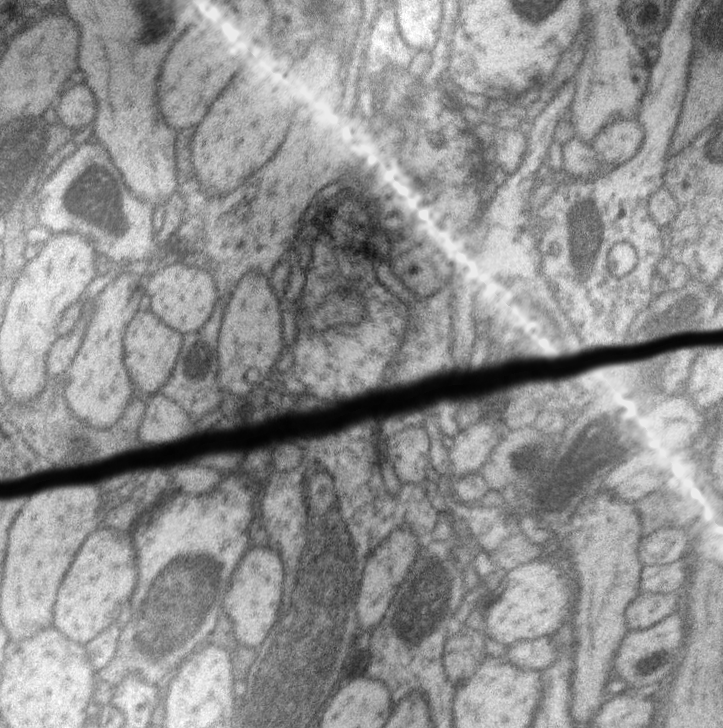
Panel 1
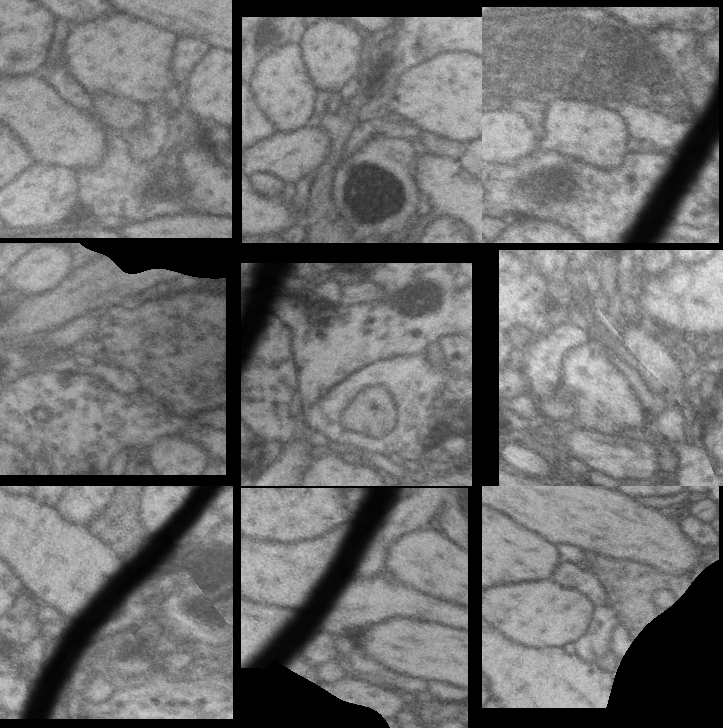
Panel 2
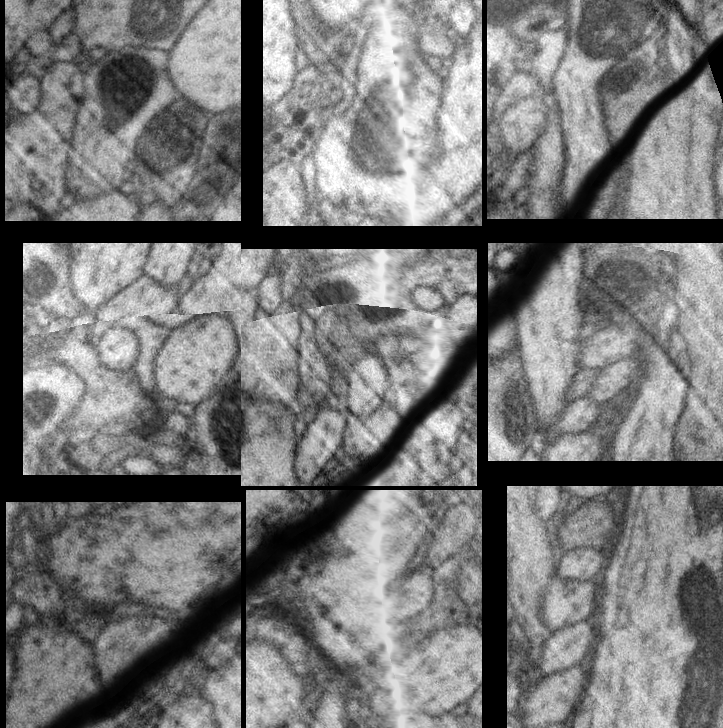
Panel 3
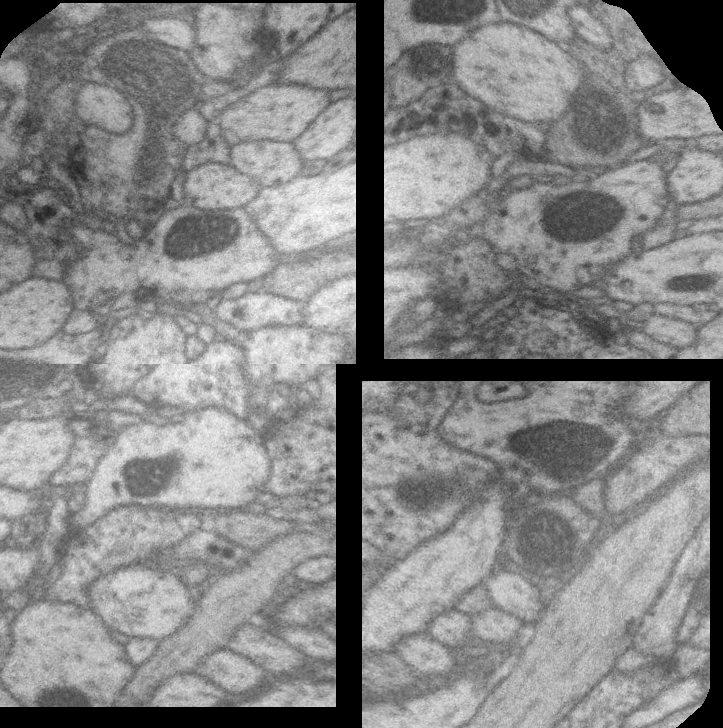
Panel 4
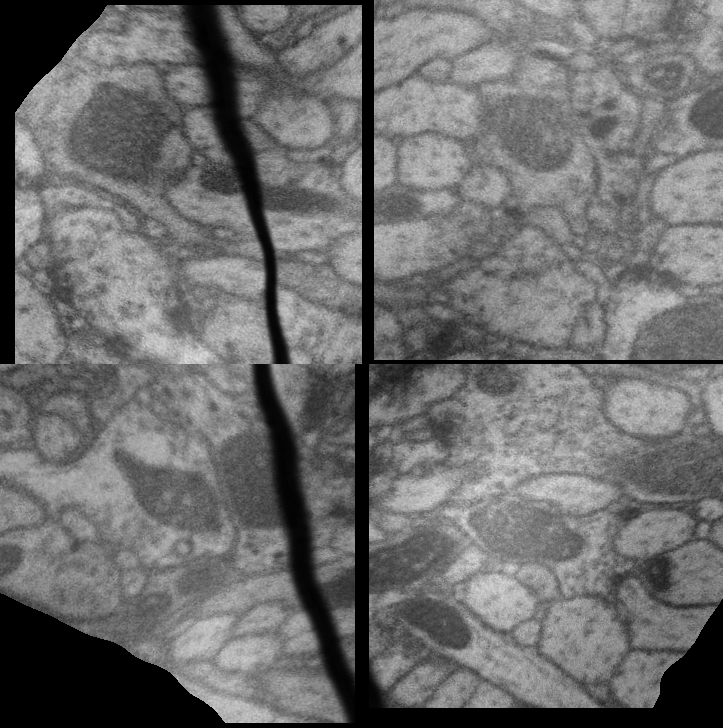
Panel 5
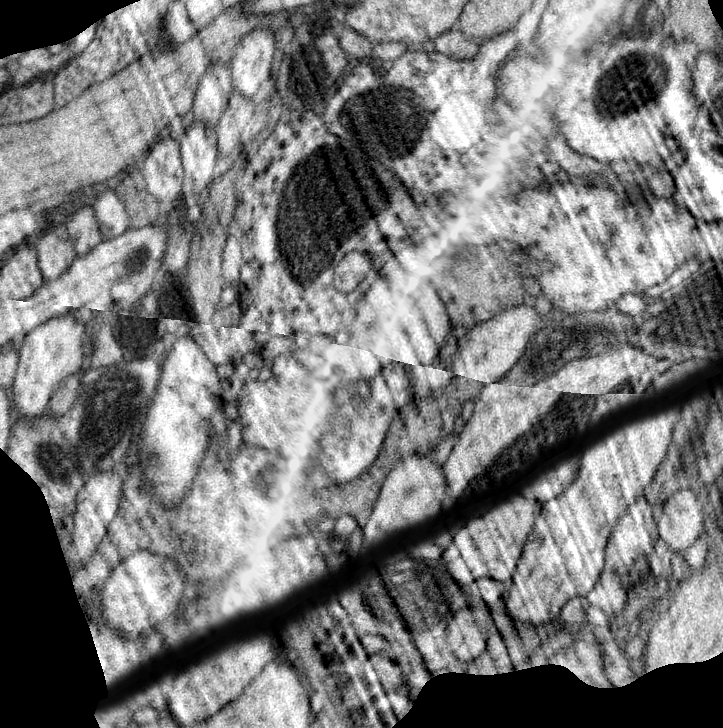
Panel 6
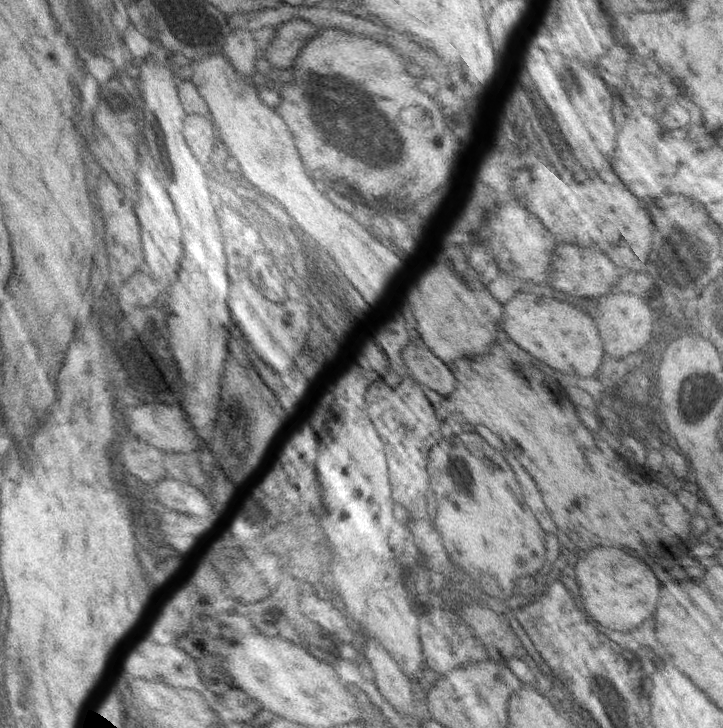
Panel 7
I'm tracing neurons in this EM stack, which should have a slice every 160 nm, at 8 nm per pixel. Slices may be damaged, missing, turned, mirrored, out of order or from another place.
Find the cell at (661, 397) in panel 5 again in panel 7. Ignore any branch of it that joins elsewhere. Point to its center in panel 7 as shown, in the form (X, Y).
(469, 702)

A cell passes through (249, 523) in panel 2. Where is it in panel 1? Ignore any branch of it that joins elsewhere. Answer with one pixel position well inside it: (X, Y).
(105, 576)

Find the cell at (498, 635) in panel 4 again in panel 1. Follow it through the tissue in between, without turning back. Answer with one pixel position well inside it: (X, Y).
(710, 378)

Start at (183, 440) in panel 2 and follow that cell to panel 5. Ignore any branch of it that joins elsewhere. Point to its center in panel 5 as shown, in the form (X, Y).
(55, 438)

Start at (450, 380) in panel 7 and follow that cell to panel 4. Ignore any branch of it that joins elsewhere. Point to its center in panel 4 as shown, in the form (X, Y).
(249, 313)

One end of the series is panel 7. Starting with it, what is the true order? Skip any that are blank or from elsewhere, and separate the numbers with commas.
7, 3, 4, 6, 5, 1, 2

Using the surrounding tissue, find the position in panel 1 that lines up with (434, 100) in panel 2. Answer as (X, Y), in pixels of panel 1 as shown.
(217, 170)

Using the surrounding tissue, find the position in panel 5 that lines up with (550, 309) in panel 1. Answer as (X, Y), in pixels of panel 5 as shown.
(219, 482)

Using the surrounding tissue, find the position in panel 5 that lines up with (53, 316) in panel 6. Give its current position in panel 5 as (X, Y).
(489, 614)

